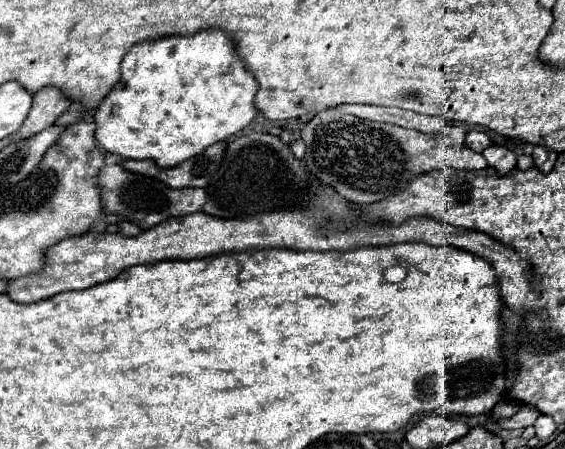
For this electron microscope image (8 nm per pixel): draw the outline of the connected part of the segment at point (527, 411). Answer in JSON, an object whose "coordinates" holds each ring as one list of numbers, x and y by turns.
{"coordinates":[[523,405,519,409,519,413,515,413,511,419,503,419,503,421,497,421,497,423,503,425,505,429,523,429,523,427,533,425,539,417,541,417,539,409,535,409,531,405]]}

